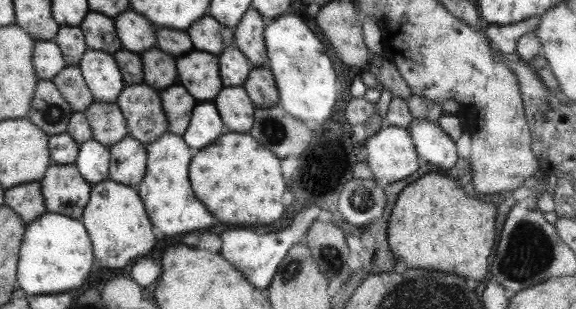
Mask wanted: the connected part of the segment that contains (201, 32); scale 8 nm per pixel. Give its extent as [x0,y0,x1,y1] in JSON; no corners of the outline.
[187,16,234,57]

